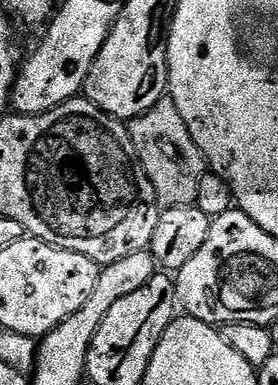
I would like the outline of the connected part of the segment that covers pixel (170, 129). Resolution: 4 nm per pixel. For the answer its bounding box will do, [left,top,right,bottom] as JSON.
[127,98,207,209]

